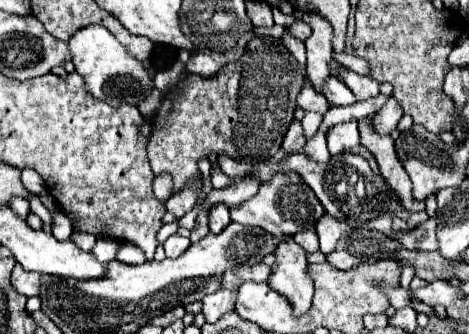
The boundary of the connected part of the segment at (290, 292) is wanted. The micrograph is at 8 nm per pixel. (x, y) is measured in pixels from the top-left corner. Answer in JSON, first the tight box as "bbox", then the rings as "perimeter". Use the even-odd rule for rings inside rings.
{"bbox":[267,238,313,316],"perimeter":[[[293,238],[279,242],[275,250],[275,266],[271,282],[267,282],[275,292],[285,296],[293,306],[293,316],[303,316],[311,308],[313,280],[307,274],[307,254],[301,246],[295,246]]]}

